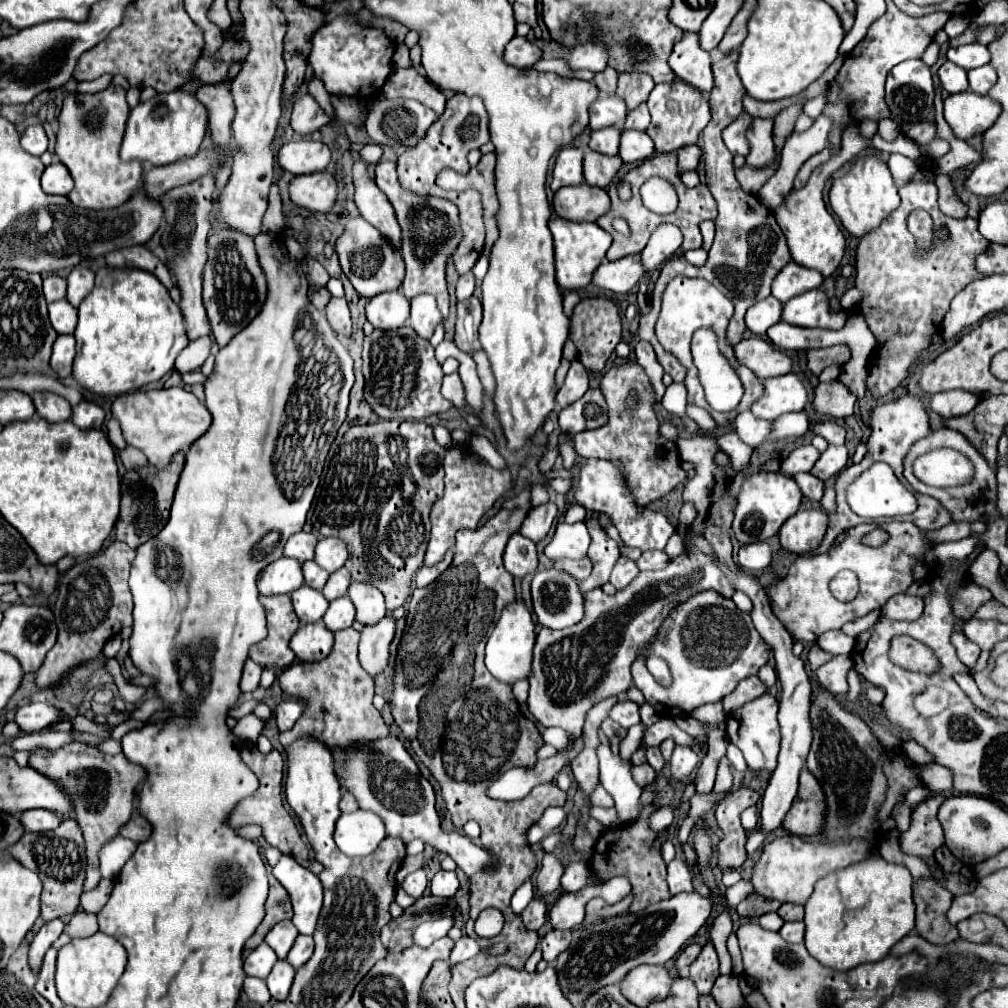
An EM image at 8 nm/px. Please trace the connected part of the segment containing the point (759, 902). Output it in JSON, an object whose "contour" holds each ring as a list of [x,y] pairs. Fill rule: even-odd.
{"contour":[[[749,894],[739,906],[737,906],[737,914],[741,918],[759,918],[767,912],[775,912],[781,904],[777,900],[769,900],[769,898],[763,898],[759,894]]]}

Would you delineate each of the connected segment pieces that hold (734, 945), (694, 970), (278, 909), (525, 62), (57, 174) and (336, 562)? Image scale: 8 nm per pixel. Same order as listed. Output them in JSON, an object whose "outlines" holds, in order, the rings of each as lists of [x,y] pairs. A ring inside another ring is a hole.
{"outlines":[[[[735,933],[730,934],[726,946],[732,959],[733,964],[732,975],[738,976],[743,972],[743,962],[738,940]]],[[[707,942],[695,962],[689,966],[689,978],[695,982],[699,994],[709,994],[717,976],[719,976],[719,960],[713,942]]],[[[269,874],[269,898],[267,898],[265,910],[267,910],[267,914],[265,914],[263,922],[259,924],[259,928],[255,930],[255,934],[245,942],[245,950],[253,950],[255,946],[259,946],[263,942],[267,930],[271,930],[271,926],[275,926],[281,920],[289,920],[293,916],[289,894],[273,874]]],[[[515,36],[505,46],[505,62],[519,68],[531,68],[535,62],[539,62],[541,54],[541,48],[523,36]]],[[[57,160],[51,166],[45,168],[43,176],[41,176],[41,186],[47,194],[61,194],[67,196],[69,190],[73,188],[73,178],[69,174],[69,170]]],[[[321,538],[315,548],[315,562],[329,574],[339,570],[347,560],[347,548],[339,538]]]]}

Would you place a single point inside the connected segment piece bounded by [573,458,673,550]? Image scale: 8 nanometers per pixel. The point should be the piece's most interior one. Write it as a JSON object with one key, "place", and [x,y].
{"place":[600,487]}

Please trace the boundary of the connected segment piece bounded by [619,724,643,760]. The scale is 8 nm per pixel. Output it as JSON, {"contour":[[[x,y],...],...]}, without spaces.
{"contour":[[[637,724],[637,726],[629,728],[629,734],[627,734],[627,736],[621,740],[621,744],[619,744],[619,754],[621,754],[623,760],[629,760],[631,754],[639,748],[641,736],[643,736],[643,724]]]}

